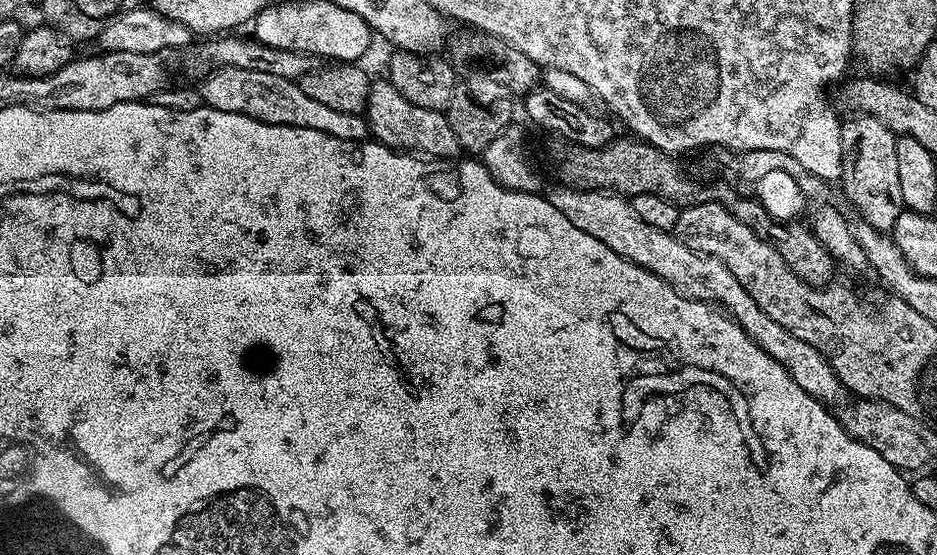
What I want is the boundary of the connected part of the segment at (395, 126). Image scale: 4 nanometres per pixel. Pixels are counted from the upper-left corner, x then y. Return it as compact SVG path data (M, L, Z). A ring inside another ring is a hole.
M381 78L369 87L368 105L363 115L367 119L369 133L387 148L438 160L452 160L461 155L458 134L454 134L454 126L450 126L447 115L438 110L426 110L426 106L414 106L414 102L406 102L406 98L402 98L402 94L398 94L387 79Z

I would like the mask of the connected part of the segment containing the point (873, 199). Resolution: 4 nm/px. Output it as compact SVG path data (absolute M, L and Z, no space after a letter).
M863 114L849 115L849 120L845 119L840 125L840 133L842 134L842 174L840 175L839 183L844 184L844 196L850 203L856 207L856 212L860 215L859 219L865 224L874 226L874 230L879 232L891 233L894 222L898 222L900 213L905 211L904 203L902 202L902 190L898 183L898 150L896 149L896 142L898 139L897 133L891 132L882 122L878 122L878 118L873 116L866 116Z

